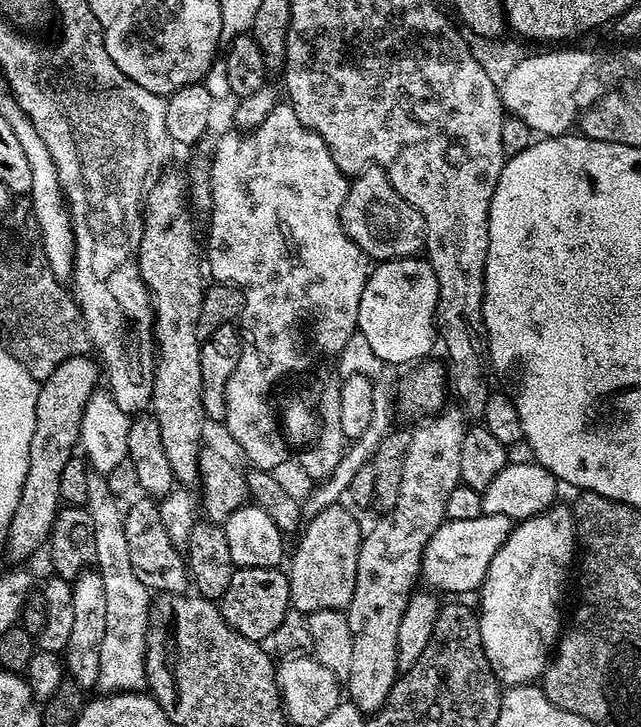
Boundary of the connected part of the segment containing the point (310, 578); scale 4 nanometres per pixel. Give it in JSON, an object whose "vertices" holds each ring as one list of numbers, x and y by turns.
{"vertices":[[339,503,332,504,309,519,299,533,301,536,296,544,296,553,293,556,291,553,290,563,286,568,291,607,302,613,330,608,347,609,354,594,362,527,346,509,340,507]]}

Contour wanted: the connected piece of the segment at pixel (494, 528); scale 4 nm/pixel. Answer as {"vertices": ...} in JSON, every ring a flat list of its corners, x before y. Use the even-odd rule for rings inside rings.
{"vertices":[[481,514,478,518,465,520,445,519,438,530,434,530,430,542,424,547,419,575,426,583,437,584,444,592,476,592,486,578,486,570,494,554,498,554,513,527,513,520,502,514]]}

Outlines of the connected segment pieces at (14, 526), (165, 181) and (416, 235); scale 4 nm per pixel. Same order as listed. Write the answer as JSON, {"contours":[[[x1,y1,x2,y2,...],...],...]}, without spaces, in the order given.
{"contours":[[[91,355,71,356,50,378,39,385,36,403,34,438,30,438,30,462,26,466,26,482,22,482,22,494,18,494,18,506,14,506,14,518,10,518,10,530,6,547,12,562,20,562,23,556,32,556,47,545,52,535,54,518,62,507,60,483,62,469,74,454,80,439,80,419,86,402,97,391,96,379,102,372]],[[172,170,164,171,144,200,144,233,140,236,138,253,140,277,148,288,151,311,156,311,156,340,160,343,156,348,156,376,151,377,150,408,158,422,158,430,162,430,162,446,170,460,173,477,184,486,199,481,200,439,206,425,202,406,202,366,198,366,202,343,198,325,206,280,200,277,202,252,196,249,196,228,191,215,186,203,185,177]],[[375,166,363,168,351,177,348,193,340,207,340,224,372,262,407,260,425,251,422,214,394,190,390,178]]]}

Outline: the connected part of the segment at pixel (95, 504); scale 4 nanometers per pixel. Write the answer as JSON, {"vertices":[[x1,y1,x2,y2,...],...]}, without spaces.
{"vertices":[[90,470,87,478,89,493,86,507,94,522,94,546,96,547,94,568,100,573,102,587,106,589,106,634,102,638,100,647,98,684,108,694,138,692,148,682,147,635,150,631,150,613,154,596,146,586,142,586,138,574,134,574,134,566,130,562,130,550,126,546,124,514,119,499,110,492,103,473]]}

